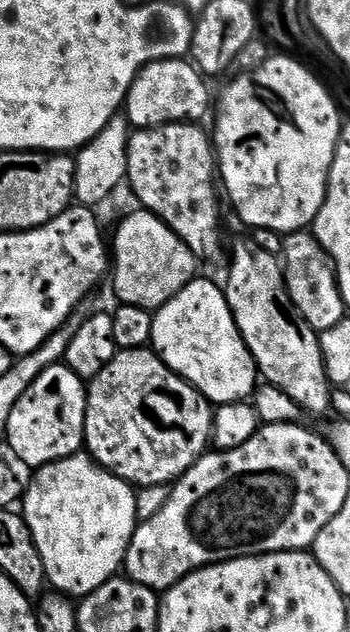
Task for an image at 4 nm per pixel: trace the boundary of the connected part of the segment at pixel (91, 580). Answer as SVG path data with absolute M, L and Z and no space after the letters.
M78 452L36 471L23 495L23 517L29 525L35 548L43 556L48 585L73 600L87 597L95 588L107 584L124 567L125 553L139 525L134 487L105 470L88 453Z

